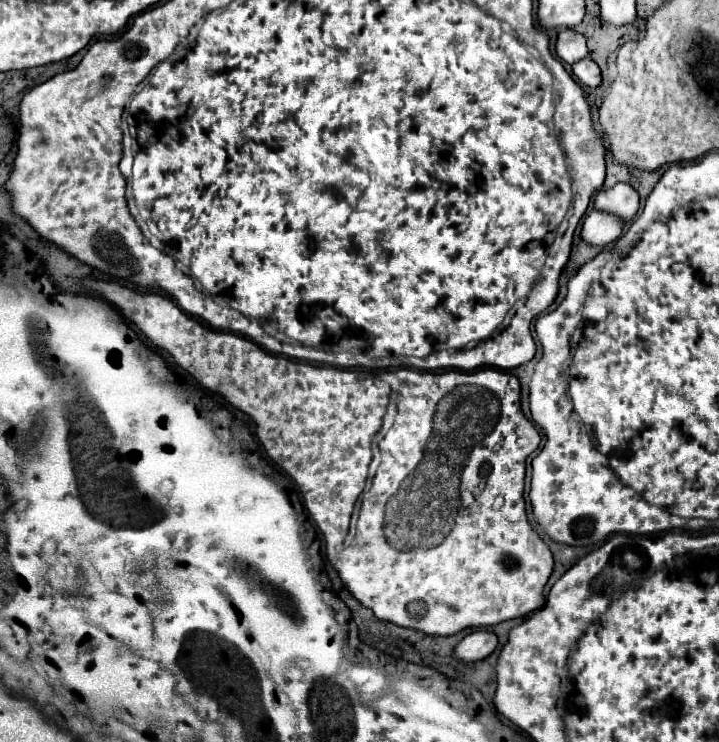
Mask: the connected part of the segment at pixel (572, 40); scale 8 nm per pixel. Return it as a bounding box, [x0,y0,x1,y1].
[555,29,589,65]

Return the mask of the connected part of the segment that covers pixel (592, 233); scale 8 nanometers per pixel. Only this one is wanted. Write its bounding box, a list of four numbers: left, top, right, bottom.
[581,209,625,247]

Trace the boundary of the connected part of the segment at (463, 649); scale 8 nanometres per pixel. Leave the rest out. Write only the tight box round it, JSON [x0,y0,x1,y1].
[455,631,497,661]

